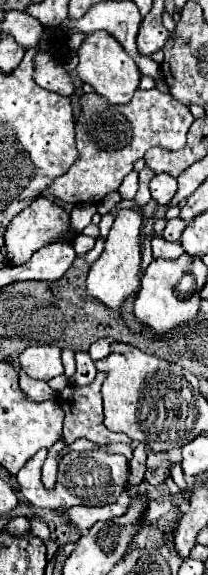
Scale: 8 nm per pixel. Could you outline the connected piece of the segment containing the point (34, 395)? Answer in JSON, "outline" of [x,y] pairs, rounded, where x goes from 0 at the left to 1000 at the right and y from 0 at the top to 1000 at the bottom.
{"outline":[[[115,645],[87,649],[96,652],[96,677],[106,683],[144,694],[144,697],[231,697],[231,694],[279,694],[279,683],[240,677],[240,670],[221,663],[183,663],[183,659],[144,659]]]}

